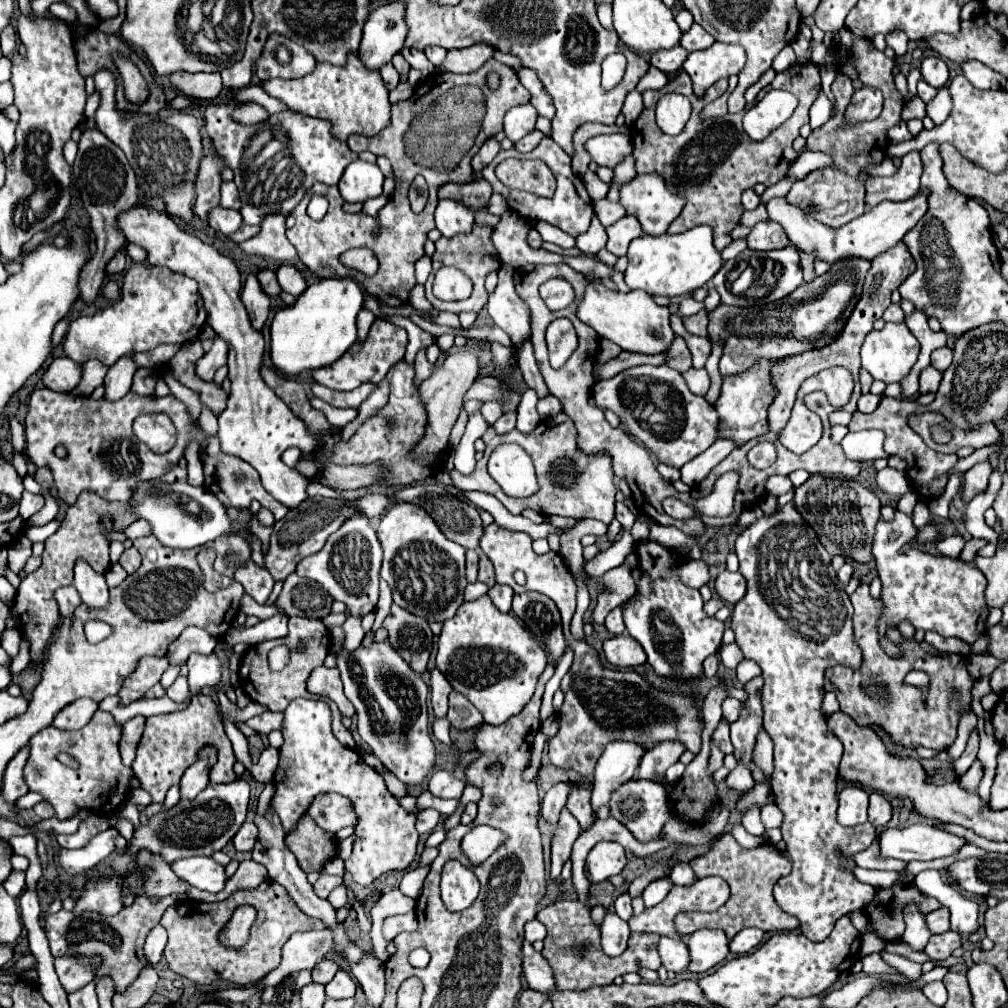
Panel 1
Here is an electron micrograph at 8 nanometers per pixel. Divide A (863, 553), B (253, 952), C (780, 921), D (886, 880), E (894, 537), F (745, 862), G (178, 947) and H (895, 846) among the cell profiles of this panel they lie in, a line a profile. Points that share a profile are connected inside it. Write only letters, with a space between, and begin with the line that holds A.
A
B G
C F
D
E
H

